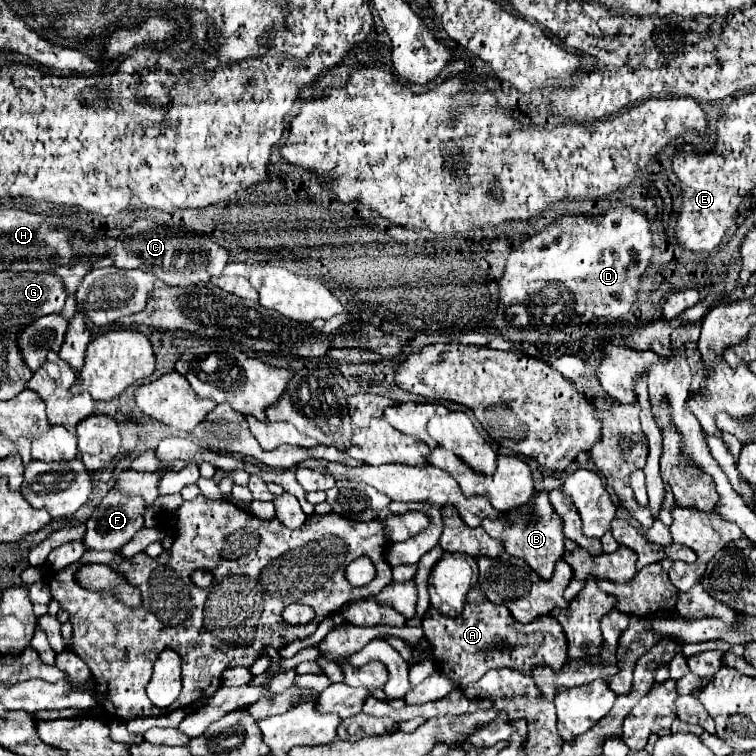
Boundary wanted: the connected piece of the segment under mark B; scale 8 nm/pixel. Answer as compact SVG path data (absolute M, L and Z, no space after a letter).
M546 490L536 492L536 496L526 506L518 510L510 510L508 522L512 526L498 520L484 520L482 528L492 538L498 538L510 556L524 560L540 578L548 580L554 572L556 562L562 558L562 552L564 552L564 534L560 528L560 518L554 514L554 508L548 502L548 492Z

